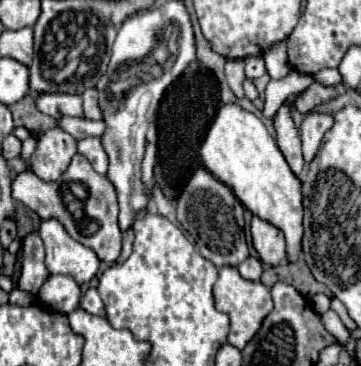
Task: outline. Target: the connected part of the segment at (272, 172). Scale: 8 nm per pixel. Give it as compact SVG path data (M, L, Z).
M222 103L200 147L200 161L218 181L236 193L246 209L282 229L286 235L288 257L294 253L296 261L302 255L302 183L254 113L242 109L238 103Z

